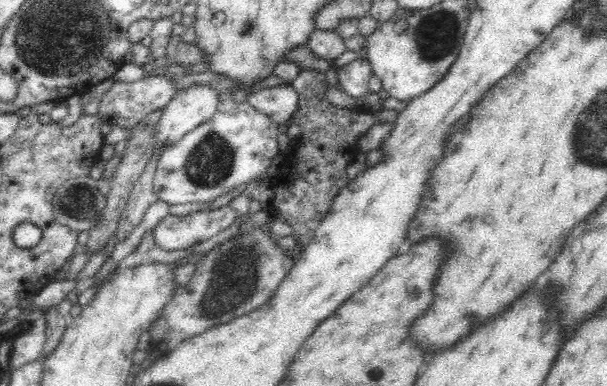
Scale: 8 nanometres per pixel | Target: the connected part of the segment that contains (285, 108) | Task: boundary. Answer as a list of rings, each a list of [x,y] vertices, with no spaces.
[[[292,83],[278,84],[242,96],[248,105],[268,115],[278,125],[290,119],[299,101]]]

